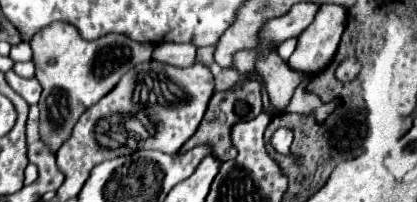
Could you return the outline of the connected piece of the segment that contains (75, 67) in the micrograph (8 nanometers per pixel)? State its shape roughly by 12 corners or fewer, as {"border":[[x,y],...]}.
{"border":[[52,22],[32,36],[40,134],[70,136],[156,44],[84,40]]}

